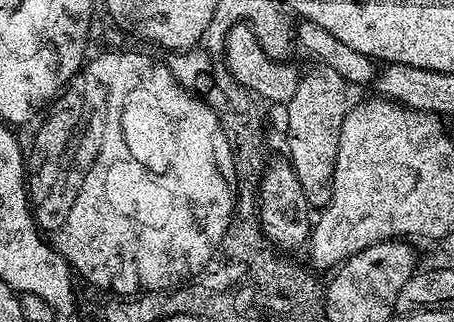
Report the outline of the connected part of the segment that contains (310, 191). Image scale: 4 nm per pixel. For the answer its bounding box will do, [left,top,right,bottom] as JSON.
[286,63,350,210]

